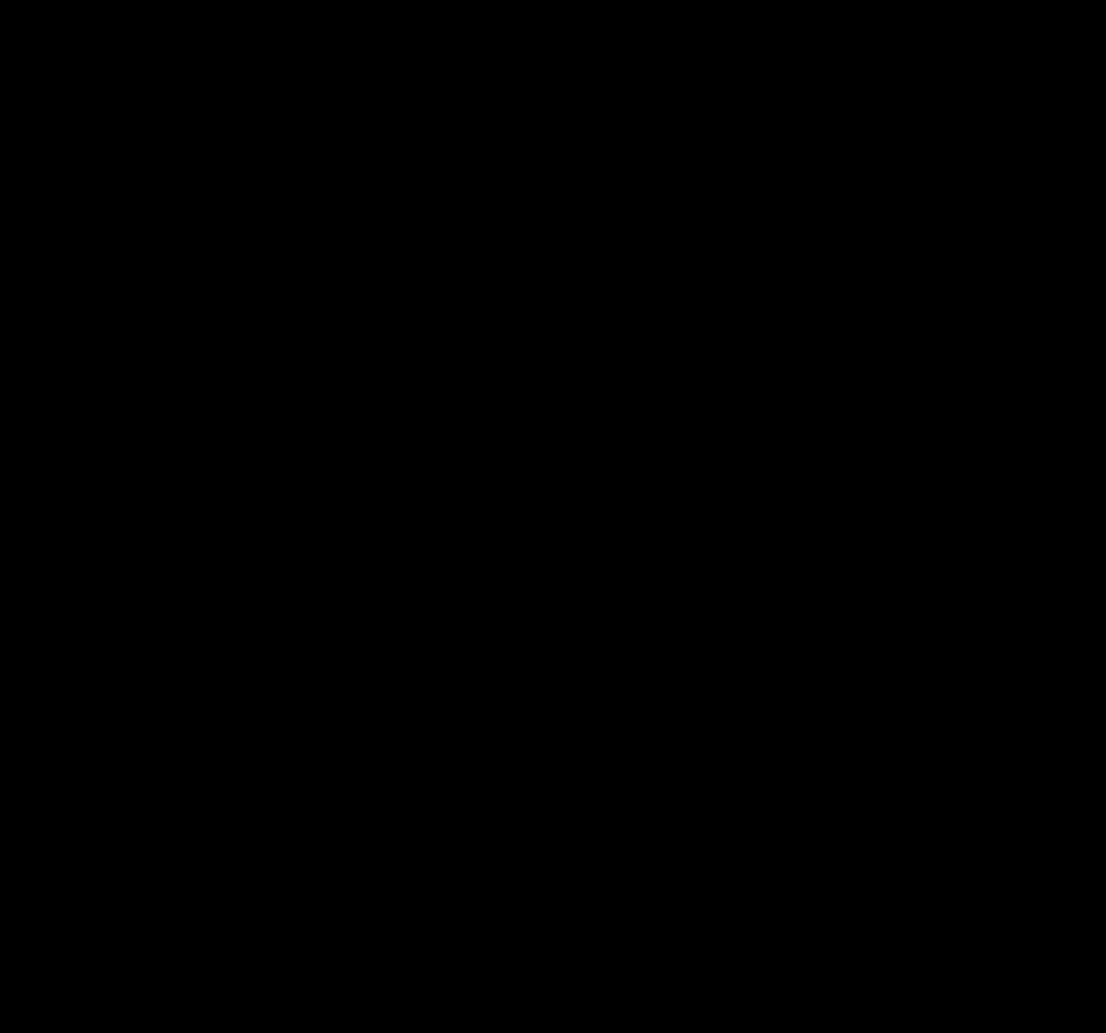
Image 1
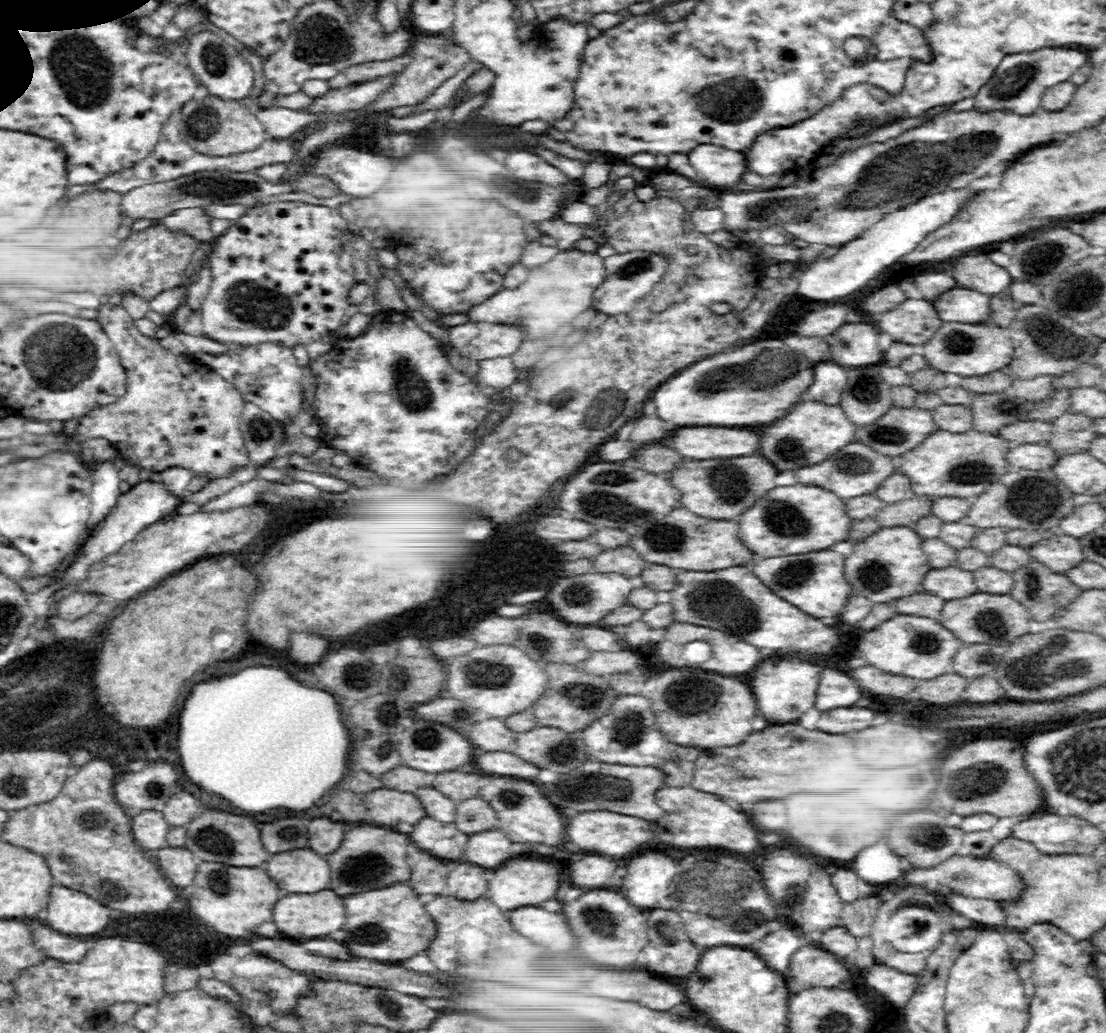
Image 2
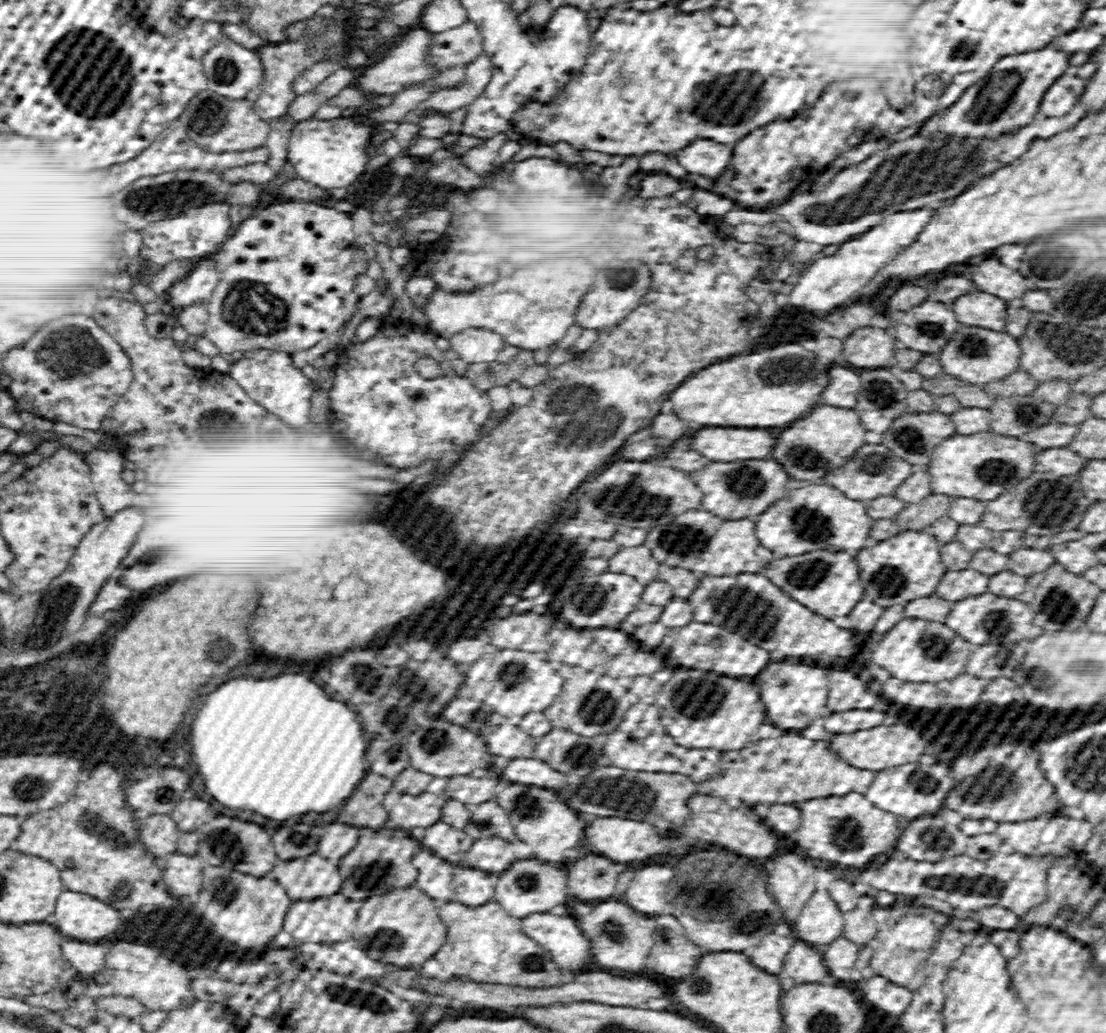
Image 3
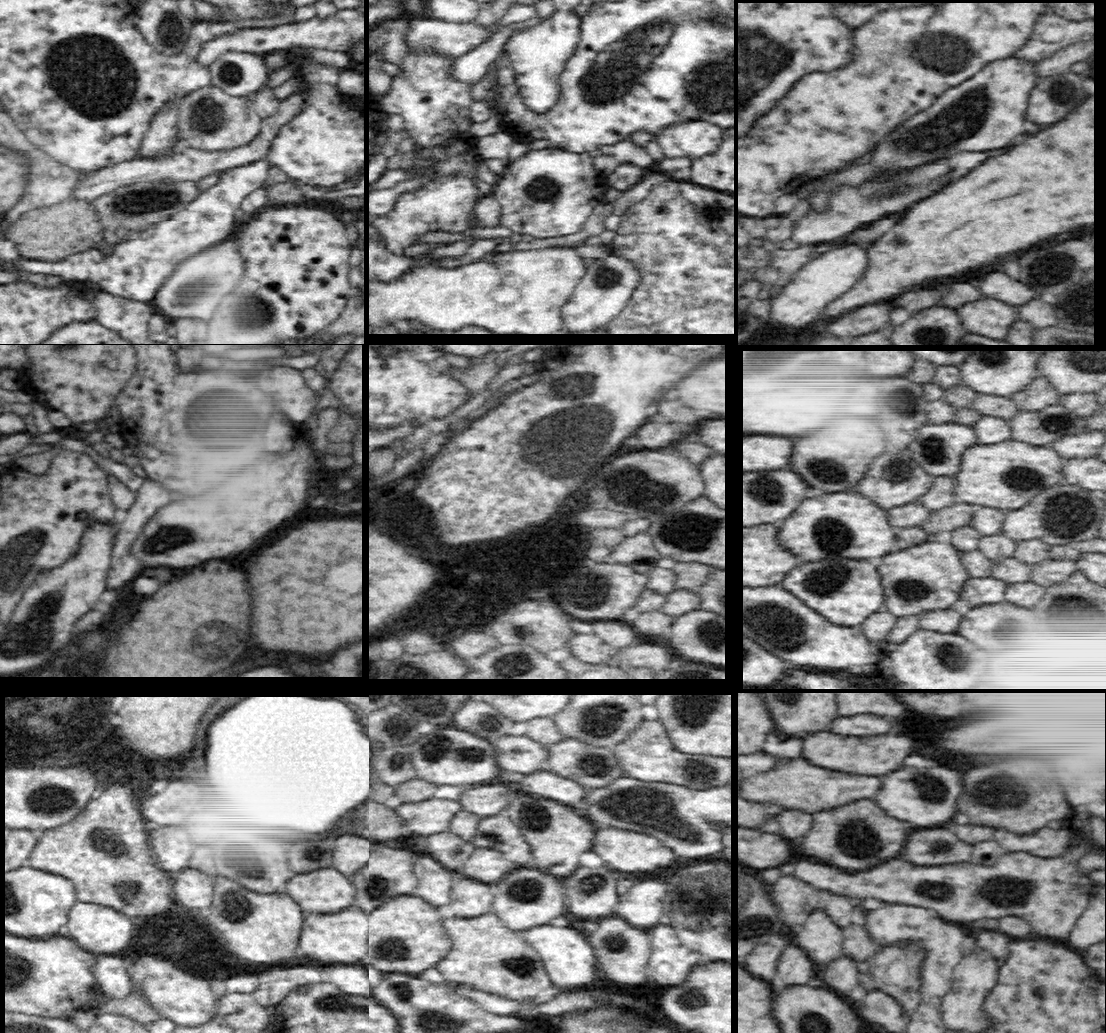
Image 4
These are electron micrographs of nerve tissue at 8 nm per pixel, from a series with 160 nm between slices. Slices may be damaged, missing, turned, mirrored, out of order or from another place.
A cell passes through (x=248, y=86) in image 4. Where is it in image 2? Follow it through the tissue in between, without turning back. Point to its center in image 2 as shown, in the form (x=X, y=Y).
(x=223, y=72)

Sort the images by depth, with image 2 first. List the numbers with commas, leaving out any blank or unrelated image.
2, 3, 4

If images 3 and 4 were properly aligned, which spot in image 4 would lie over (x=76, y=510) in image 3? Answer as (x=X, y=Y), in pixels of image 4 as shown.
(x=69, y=498)

